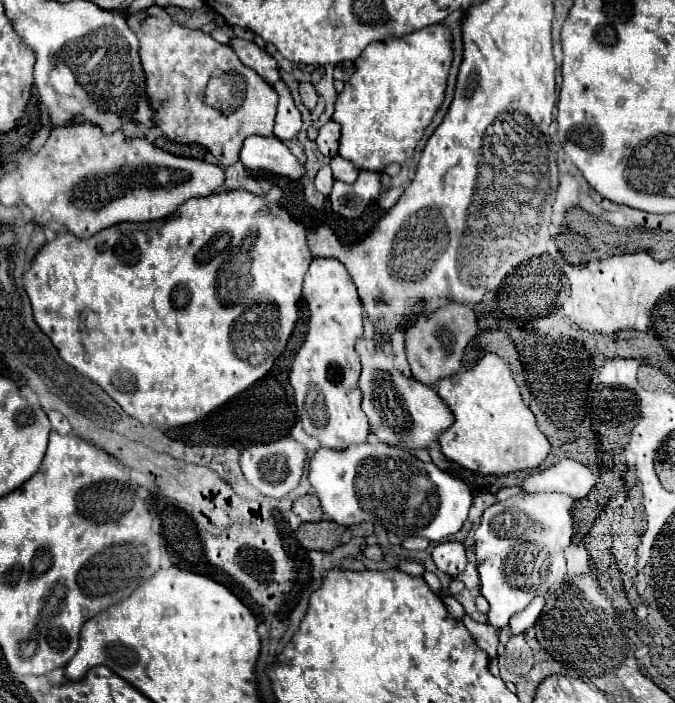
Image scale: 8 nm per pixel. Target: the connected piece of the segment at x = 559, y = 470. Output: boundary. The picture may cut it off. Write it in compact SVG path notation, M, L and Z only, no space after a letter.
M564 458L558 464L524 478L520 488L524 492L562 492L572 498L584 498L594 484L596 476L584 464Z

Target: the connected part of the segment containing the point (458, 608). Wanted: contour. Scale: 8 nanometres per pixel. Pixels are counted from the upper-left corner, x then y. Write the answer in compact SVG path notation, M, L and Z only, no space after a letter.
M446 596L446 598L442 598L442 602L444 602L444 606L448 608L448 612L454 616L454 618L458 618L458 620L462 620L464 616L466 616L466 610L464 610L464 606L454 598L454 596Z

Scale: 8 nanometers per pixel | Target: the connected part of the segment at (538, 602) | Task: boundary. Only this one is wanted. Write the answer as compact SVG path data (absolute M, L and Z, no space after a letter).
M536 596L526 610L522 610L522 612L518 612L512 616L509 622L511 633L513 635L519 635L522 632L526 632L530 626L534 626L534 622L540 616L542 608L544 608L544 598L542 596Z

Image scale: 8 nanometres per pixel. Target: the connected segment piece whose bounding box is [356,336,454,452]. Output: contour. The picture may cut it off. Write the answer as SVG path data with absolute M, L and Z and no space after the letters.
M366 336L356 342L356 352L362 362L358 378L358 388L362 390L362 412L368 416L370 430L380 442L390 446L406 444L412 452L428 450L428 446L438 442L442 432L454 424L454 414L432 386L418 382L414 376L404 376L404 372L394 366L394 354L386 354L388 344L390 340L380 338L380 342L374 342L374 346L368 348Z

